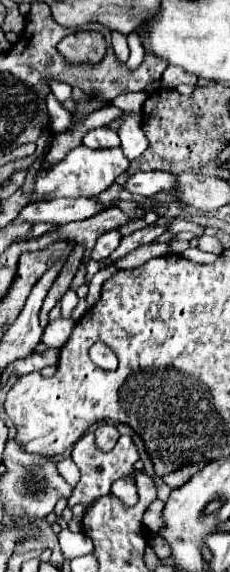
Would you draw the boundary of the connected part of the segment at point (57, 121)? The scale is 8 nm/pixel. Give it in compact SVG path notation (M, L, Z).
M46 98L46 106L48 106L48 114L50 114L50 126L56 134L66 132L72 126L72 114L54 98Z

